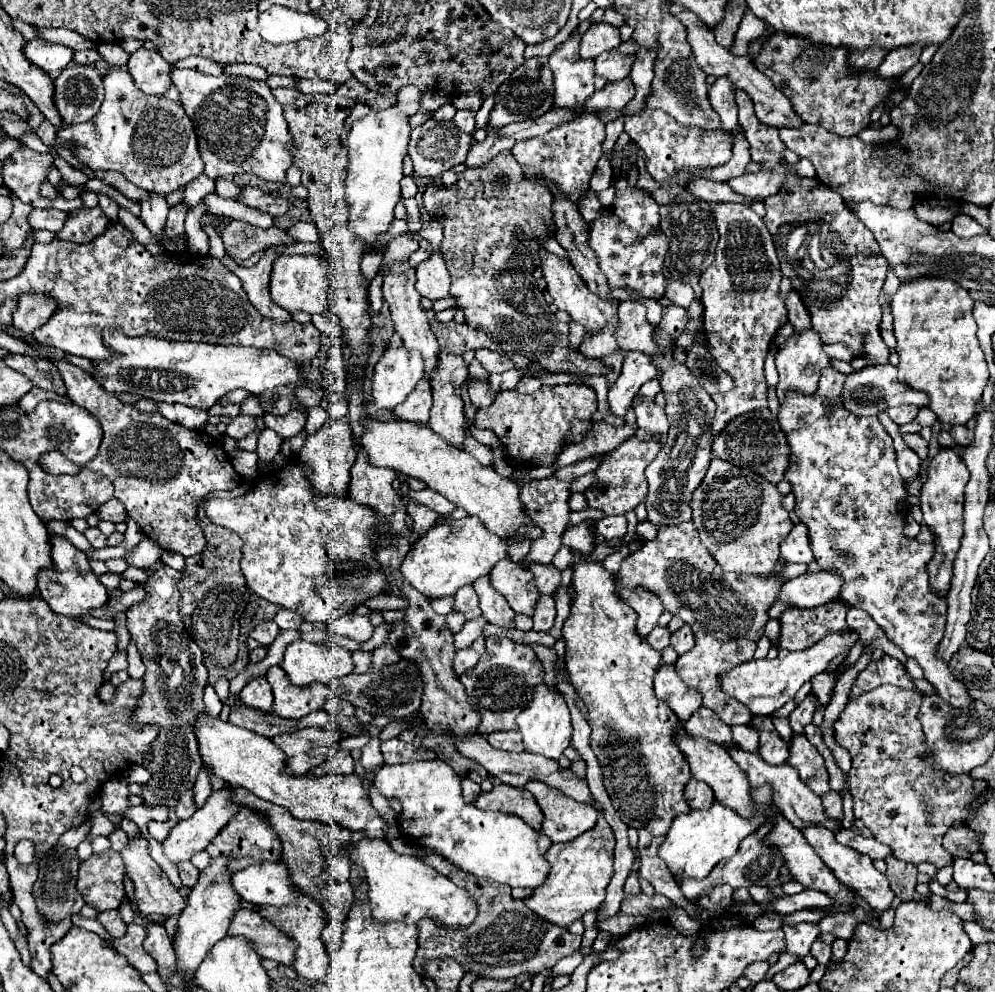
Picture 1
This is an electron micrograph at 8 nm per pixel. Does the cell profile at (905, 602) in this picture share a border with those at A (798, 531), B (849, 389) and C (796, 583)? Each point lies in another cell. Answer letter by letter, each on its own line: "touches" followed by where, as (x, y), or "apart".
A: touches (808, 538)
B: touches (846, 409)
C: touches (839, 576)

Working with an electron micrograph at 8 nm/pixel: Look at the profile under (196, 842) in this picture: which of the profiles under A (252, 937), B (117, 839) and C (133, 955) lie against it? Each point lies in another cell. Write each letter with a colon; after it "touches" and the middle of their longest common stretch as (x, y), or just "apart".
A: apart
B: apart
C: apart

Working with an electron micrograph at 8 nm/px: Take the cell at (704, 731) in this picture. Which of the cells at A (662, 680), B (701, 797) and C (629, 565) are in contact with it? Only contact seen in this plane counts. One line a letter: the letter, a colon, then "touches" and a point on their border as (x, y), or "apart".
A: touches (692, 714)
B: apart
C: touches (717, 715)

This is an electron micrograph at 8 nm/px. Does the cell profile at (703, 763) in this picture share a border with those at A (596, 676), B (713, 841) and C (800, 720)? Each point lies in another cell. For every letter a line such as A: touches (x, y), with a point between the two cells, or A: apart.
A: touches (682, 751)
B: touches (735, 811)
C: apart

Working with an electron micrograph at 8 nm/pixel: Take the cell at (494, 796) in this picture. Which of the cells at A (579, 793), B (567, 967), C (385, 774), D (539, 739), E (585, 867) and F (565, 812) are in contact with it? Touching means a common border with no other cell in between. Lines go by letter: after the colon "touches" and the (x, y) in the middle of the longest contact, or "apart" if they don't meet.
A: touches (509, 785)
B: apart
C: touches (507, 813)
D: apart
E: apart
F: touches (538, 806)

